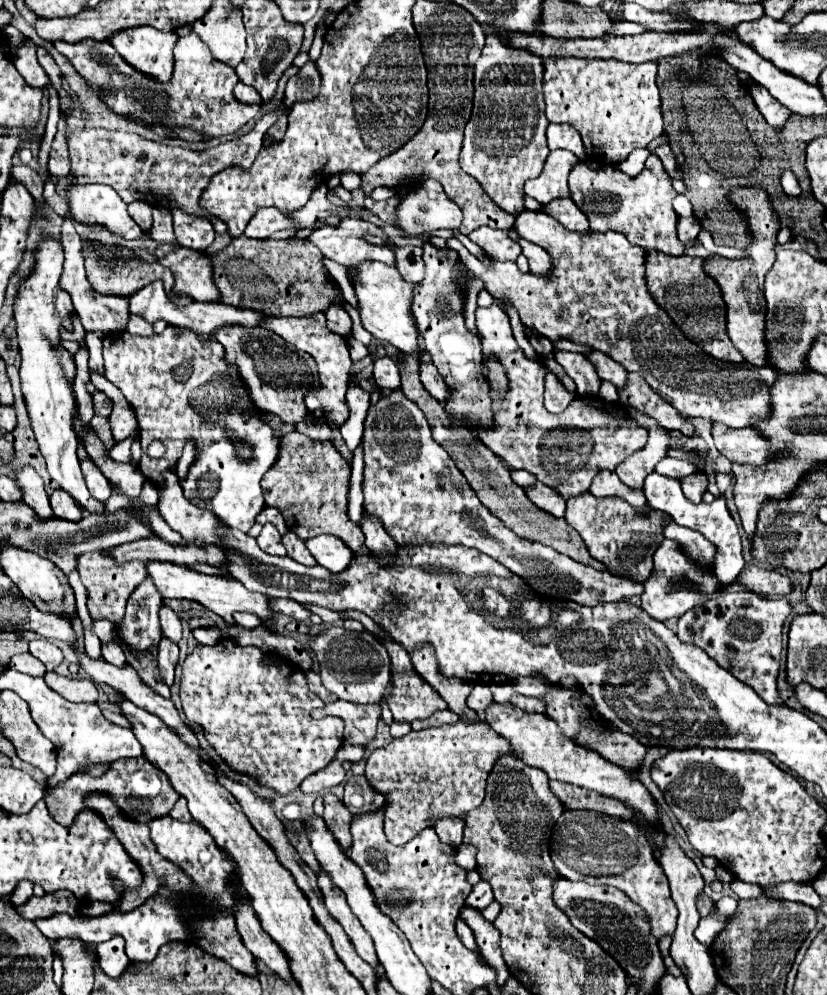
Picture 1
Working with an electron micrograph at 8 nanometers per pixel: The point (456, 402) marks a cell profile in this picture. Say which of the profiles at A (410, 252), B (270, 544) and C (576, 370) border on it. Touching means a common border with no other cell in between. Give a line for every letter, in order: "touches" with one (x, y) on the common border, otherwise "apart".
A: touches (423, 263)
B: apart
C: apart

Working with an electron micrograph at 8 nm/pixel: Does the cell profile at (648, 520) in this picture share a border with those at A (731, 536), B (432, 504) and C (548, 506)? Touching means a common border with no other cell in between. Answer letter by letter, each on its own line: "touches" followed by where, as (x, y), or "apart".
A: touches (661, 511)
B: touches (625, 576)
C: touches (565, 507)

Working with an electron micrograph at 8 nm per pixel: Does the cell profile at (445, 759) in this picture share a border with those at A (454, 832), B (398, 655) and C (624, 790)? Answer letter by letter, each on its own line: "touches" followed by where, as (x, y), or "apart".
A: touches (446, 816)
B: touches (403, 719)
C: touches (503, 736)

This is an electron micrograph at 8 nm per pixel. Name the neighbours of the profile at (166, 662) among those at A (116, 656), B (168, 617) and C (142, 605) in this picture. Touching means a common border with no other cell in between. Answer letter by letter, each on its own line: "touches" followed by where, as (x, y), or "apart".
A: apart
B: touches (170, 639)
C: touches (157, 665)

